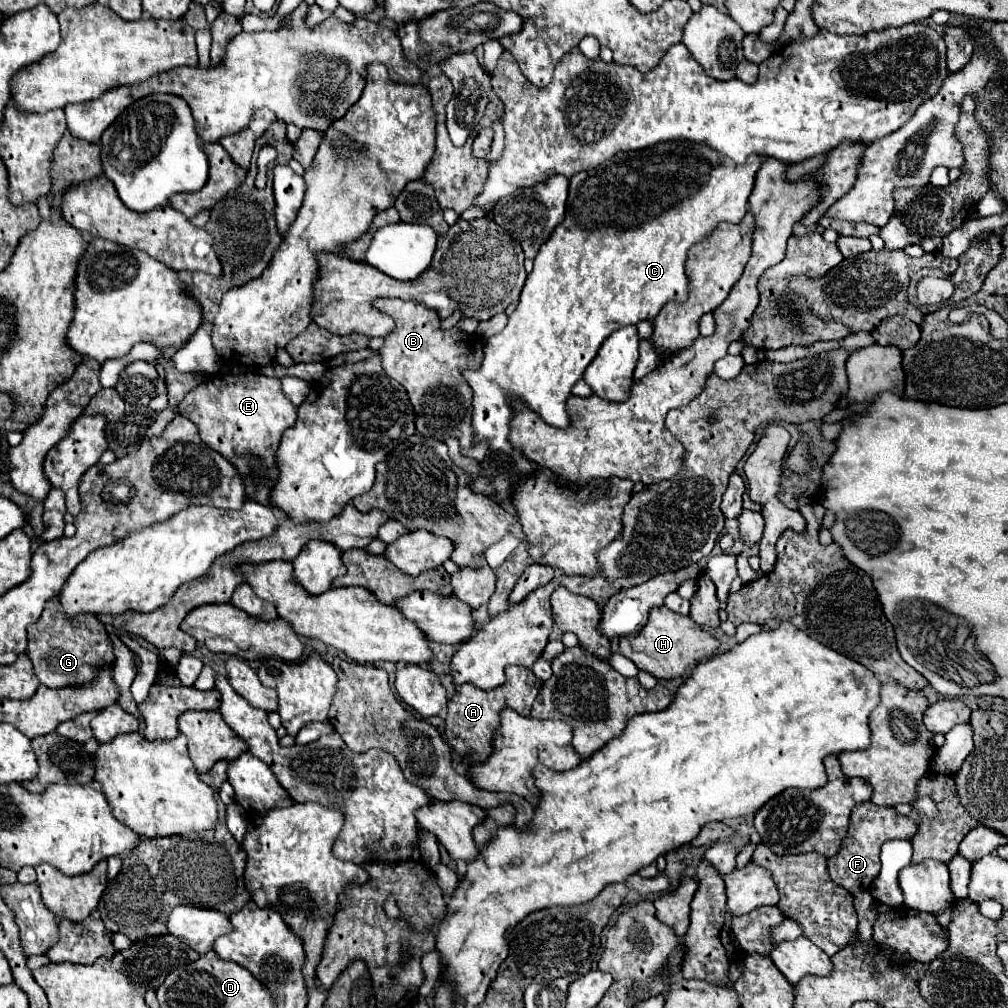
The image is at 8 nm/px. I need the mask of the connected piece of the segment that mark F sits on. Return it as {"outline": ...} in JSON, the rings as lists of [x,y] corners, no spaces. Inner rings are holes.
{"outline":[[[860,803],[852,809],[850,815],[850,831],[844,839],[844,845],[840,851],[828,859],[828,873],[830,879],[850,891],[852,895],[856,891],[868,891],[872,881],[880,873],[880,847],[882,843],[896,839],[896,837],[914,837],[918,831],[918,823],[910,817],[898,815],[894,807],[876,807],[874,803]]]}

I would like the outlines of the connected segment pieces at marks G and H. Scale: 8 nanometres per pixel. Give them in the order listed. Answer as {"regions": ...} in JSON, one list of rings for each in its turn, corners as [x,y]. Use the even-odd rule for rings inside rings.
{"regions":[[[[50,599],[38,619],[28,627],[28,657],[34,665],[34,673],[44,687],[62,689],[62,687],[82,687],[94,681],[102,667],[114,665],[114,649],[106,627],[98,621],[96,615],[78,615],[66,619],[60,613],[58,599]]],[[[664,605],[654,607],[650,611],[648,623],[636,637],[630,637],[630,635],[620,637],[620,645],[618,645],[620,655],[630,659],[640,671],[650,673],[656,679],[680,677],[690,665],[714,655],[716,649],[718,649],[718,641],[708,631],[696,625],[690,617],[668,611]]]]}

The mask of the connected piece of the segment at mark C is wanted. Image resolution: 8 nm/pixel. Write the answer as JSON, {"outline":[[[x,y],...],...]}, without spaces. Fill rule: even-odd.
{"outline":[[[680,139],[670,141],[670,143],[656,143],[652,147],[640,149],[640,151],[620,151],[616,153],[612,159],[604,161],[600,167],[590,169],[590,171],[580,171],[576,177],[570,179],[570,197],[568,197],[568,207],[566,207],[566,219],[554,229],[554,233],[550,235],[550,239],[540,247],[538,255],[534,257],[534,271],[528,275],[526,285],[522,289],[520,295],[520,303],[516,307],[516,311],[508,317],[506,327],[488,339],[486,347],[484,347],[484,361],[482,367],[478,371],[464,371],[464,379],[468,381],[468,385],[474,391],[474,417],[472,417],[472,425],[476,431],[476,439],[488,439],[492,443],[490,453],[486,455],[486,459],[482,461],[482,477],[472,479],[472,489],[476,493],[484,493],[488,497],[492,497],[492,493],[500,495],[500,499],[504,501],[504,505],[510,503],[510,493],[514,487],[514,481],[520,477],[530,477],[536,471],[536,463],[528,461],[524,455],[520,455],[518,449],[514,449],[508,443],[508,433],[510,433],[510,419],[512,419],[512,411],[506,405],[508,395],[518,395],[520,399],[524,399],[524,403],[528,403],[528,407],[542,415],[542,419],[548,425],[556,425],[556,427],[568,427],[570,425],[570,417],[566,413],[566,399],[570,397],[570,391],[574,387],[574,383],[582,377],[582,373],[586,371],[586,367],[590,365],[590,361],[596,357],[600,345],[604,343],[604,339],[608,339],[614,331],[618,331],[624,325],[636,325],[640,321],[652,321],[660,309],[664,307],[664,303],[668,301],[676,301],[682,303],[688,297],[688,278],[685,273],[686,257],[688,257],[688,249],[696,243],[702,241],[712,229],[716,229],[716,225],[720,221],[728,221],[728,223],[740,223],[740,211],[748,209],[748,197],[750,191],[754,187],[754,177],[760,169],[760,155],[754,155],[752,159],[748,159],[746,163],[738,165],[732,163],[730,159],[720,159],[720,155],[716,155],[716,151],[712,151],[710,147],[704,147],[704,143],[680,143]]]}

